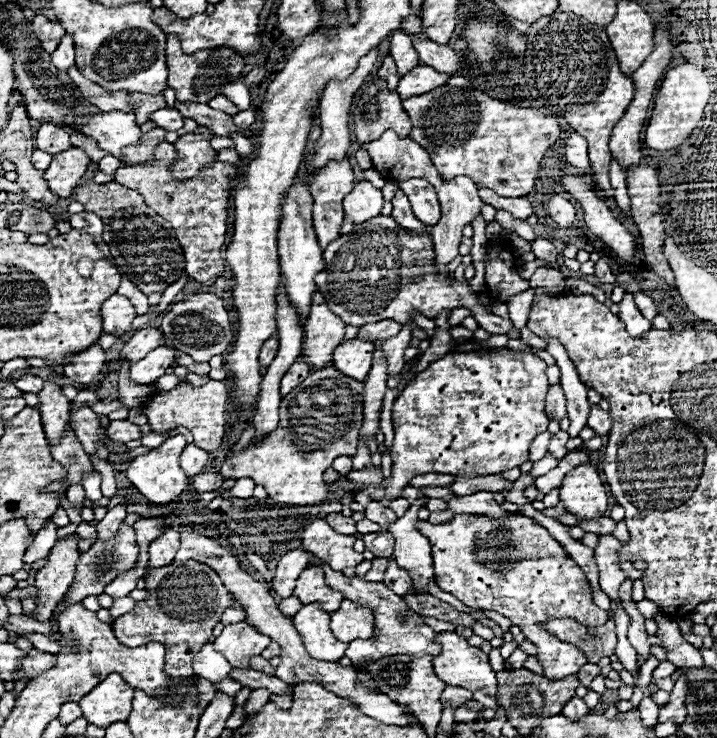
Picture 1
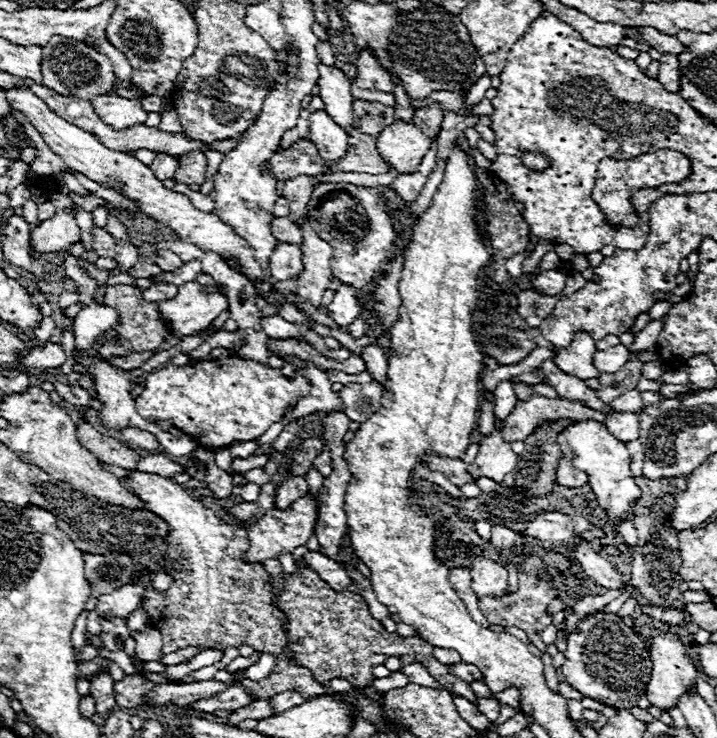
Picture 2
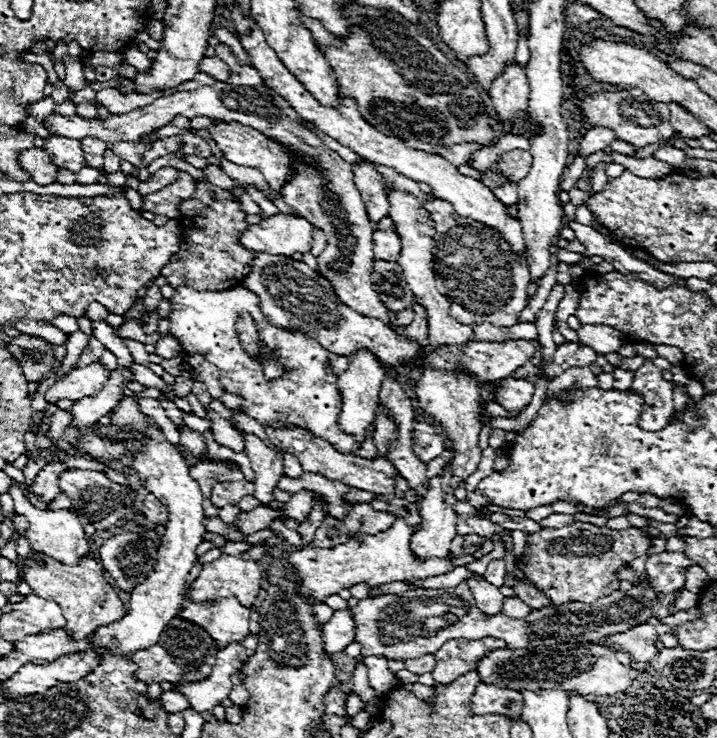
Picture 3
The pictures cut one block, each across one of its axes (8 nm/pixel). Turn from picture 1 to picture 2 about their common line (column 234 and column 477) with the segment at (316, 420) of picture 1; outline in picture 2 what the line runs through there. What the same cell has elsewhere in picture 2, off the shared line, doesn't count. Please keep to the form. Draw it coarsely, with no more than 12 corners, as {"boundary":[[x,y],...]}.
{"boundary":[[500,430],[482,436],[478,456],[466,466],[472,478],[502,482],[518,454]]}

